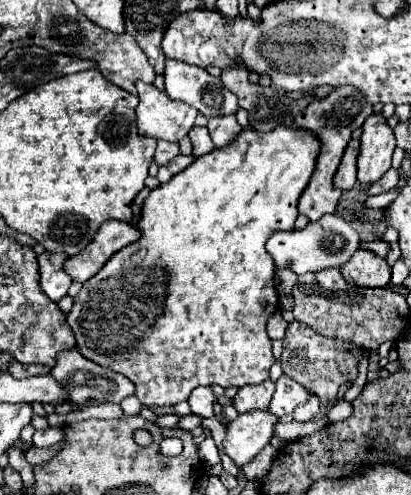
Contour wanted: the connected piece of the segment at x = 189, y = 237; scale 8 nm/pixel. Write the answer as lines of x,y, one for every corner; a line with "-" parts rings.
277,126
271,132
257,132
253,128
243,128
231,144
223,148
215,148
205,156
199,156
191,166
187,166
183,172
179,172
175,178
169,182
161,184
159,188
151,190
143,204
141,220
139,220
139,230
141,238
117,254
113,254
107,264
93,276
89,278
81,292
75,298
73,310
67,314
67,322
75,334
77,340
77,350
93,360
99,366
111,368
119,374
125,374
137,388
135,396
139,402
147,408
153,406
173,406
177,402
185,402
191,394
193,388
197,386
209,386
209,384
219,384
223,388
229,386
247,386
247,384
259,384
269,378
269,368
275,364
275,358
271,354
271,338
267,336
267,318
277,310
277,290
275,290
275,262
271,260
271,254
267,252
265,244
275,232
291,232
293,224
299,216
297,212
297,202
307,188
311,174
315,172
315,162
319,156
321,142
319,138
305,130
305,128
289,128
289,126

